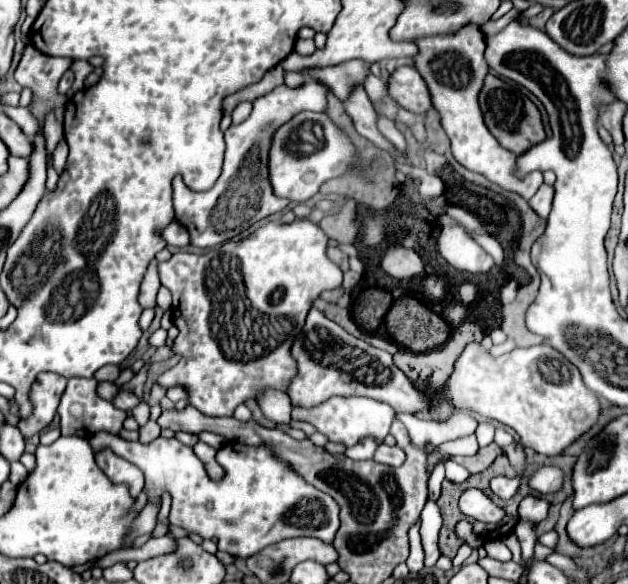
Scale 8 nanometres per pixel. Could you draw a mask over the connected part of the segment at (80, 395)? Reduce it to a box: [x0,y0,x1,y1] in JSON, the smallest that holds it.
[58,378,126,438]

